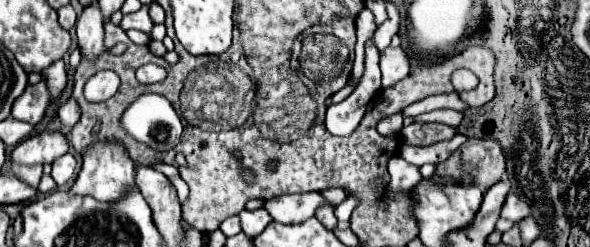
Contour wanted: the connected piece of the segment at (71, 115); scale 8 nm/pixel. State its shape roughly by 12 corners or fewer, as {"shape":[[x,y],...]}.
{"shape":[[73,99],[59,107],[59,119],[69,129],[81,119]]}

